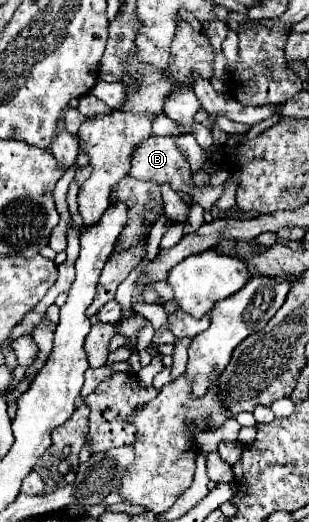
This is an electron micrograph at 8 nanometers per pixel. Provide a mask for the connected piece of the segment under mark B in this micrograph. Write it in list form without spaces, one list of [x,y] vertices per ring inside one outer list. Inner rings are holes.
[[[148,137],[146,141],[142,141],[132,153],[132,167],[130,167],[128,175],[134,179],[140,179],[140,181],[154,181],[156,185],[168,183],[174,191],[187,193],[192,201],[200,204],[204,210],[211,210],[224,191],[223,185],[199,187],[194,184],[190,165],[176,147],[176,137]]]

